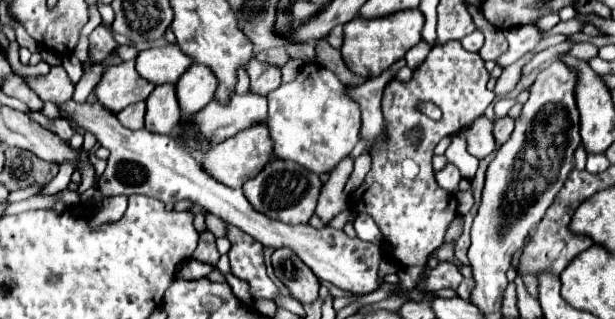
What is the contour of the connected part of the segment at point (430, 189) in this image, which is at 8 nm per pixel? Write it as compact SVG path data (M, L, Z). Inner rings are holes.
M450 41L430 51L426 61L414 71L410 83L392 79L384 89L382 113L386 121L386 141L374 145L372 169L364 183L352 193L350 209L368 213L378 223L386 243L394 247L392 259L402 267L424 265L428 255L442 245L450 223L456 219L456 199L436 183L432 155L442 137L462 131L494 101L496 95L486 89L488 79L490 73L484 69L482 57L466 51L458 41ZM420 103L434 103L440 107L442 119L428 119L418 109ZM412 127L422 129L422 143L418 147L406 141L406 133Z

